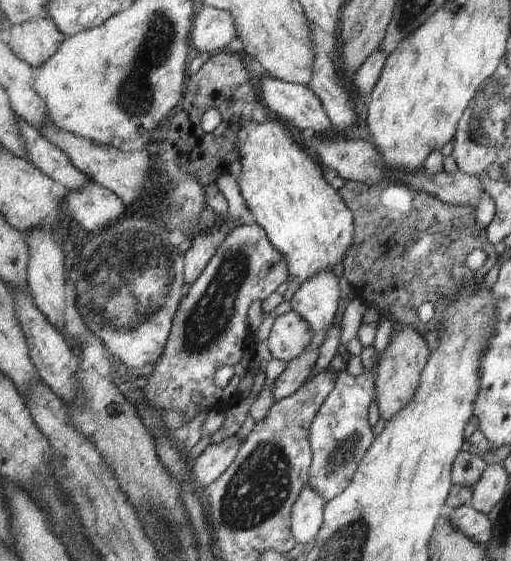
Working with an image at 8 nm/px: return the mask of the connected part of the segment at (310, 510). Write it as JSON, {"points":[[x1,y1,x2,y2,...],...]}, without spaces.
{"points":[[310,485,304,486,291,509,291,533,295,541,310,545,323,521,325,500]]}

